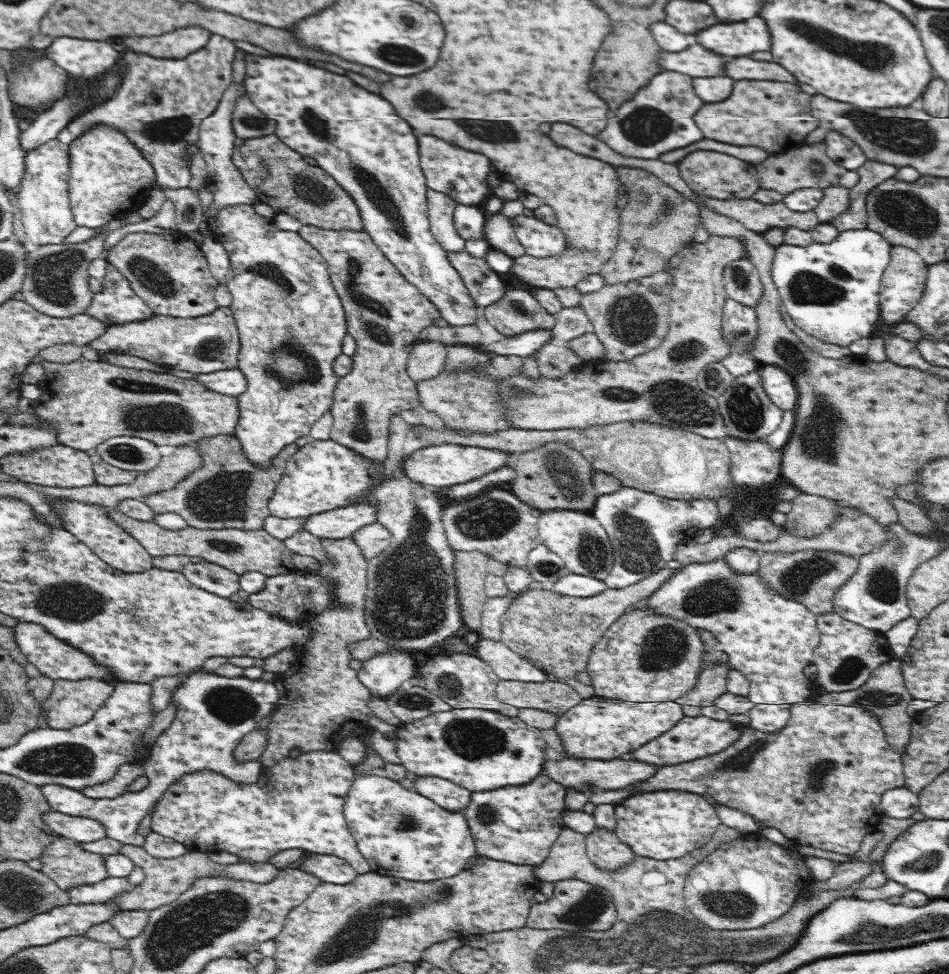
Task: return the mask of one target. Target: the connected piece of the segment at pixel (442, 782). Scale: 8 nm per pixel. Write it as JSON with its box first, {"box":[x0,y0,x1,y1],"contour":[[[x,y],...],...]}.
{"box":[415,778,471,811],"contour":[[[416,778],[415,791],[430,800],[436,802],[448,811],[460,811],[468,808],[471,800],[471,792],[450,782],[445,778]]]}

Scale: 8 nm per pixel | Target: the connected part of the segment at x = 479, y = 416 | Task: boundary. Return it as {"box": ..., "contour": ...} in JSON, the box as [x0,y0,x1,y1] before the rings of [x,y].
{"box":[417,356,523,433],"contour":[[[495,356],[492,364],[482,368],[482,372],[456,372],[448,374],[446,371],[436,378],[424,379],[418,382],[417,394],[420,403],[428,410],[436,412],[450,429],[460,429],[462,432],[494,433],[510,428],[503,418],[505,406],[499,402],[495,392],[495,380],[507,377],[523,367],[520,356]]]}

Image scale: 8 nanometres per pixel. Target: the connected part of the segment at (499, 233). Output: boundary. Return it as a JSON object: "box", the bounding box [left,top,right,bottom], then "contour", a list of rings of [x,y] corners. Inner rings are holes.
{"box":[485,213,526,257],"contour":[[[501,213],[493,214],[488,218],[485,227],[487,242],[493,249],[513,257],[526,255],[524,248],[517,241],[514,226],[510,219]]]}

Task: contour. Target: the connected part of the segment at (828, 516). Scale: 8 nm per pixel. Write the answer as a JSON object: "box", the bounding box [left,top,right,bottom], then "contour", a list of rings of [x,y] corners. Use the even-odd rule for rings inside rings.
{"box":[787,493,839,537],"contour":[[[800,493],[791,503],[787,526],[798,537],[819,536],[839,516],[838,501],[824,496]]]}

